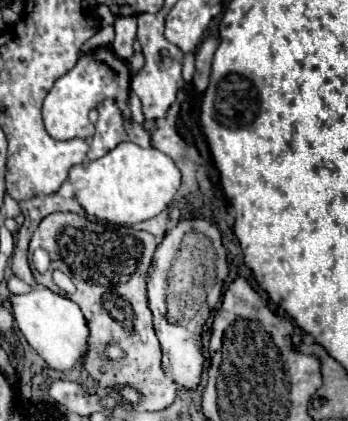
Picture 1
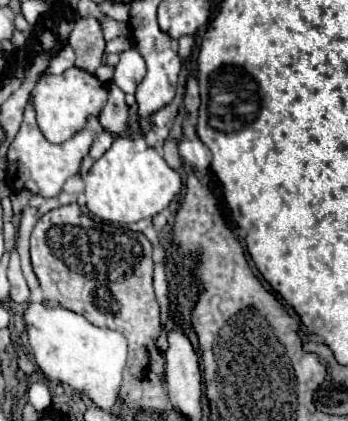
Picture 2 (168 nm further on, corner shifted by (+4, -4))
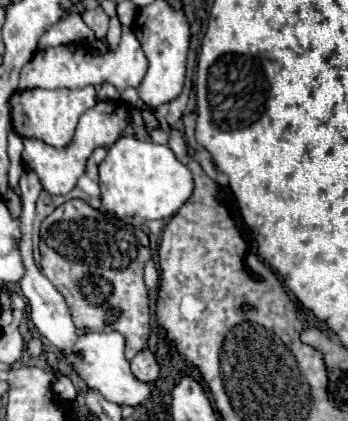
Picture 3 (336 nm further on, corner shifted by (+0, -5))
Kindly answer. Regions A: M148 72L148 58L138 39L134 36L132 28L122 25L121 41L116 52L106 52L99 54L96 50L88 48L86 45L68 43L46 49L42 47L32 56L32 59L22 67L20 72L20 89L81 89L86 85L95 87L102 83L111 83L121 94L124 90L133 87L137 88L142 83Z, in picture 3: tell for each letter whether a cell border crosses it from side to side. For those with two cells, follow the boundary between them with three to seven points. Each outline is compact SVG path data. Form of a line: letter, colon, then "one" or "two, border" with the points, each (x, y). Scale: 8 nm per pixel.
A: one

